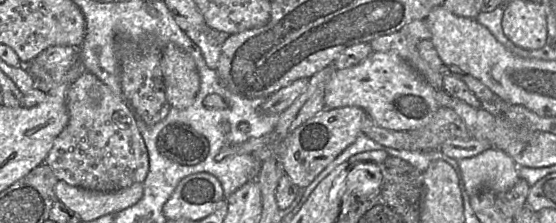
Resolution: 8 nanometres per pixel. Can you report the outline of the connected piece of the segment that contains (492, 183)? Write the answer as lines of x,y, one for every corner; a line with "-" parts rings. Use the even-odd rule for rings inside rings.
495,148
458,162
463,184
469,196
482,189
490,190
494,194
504,193
520,179
519,167
513,159

